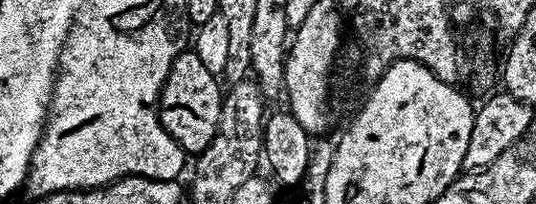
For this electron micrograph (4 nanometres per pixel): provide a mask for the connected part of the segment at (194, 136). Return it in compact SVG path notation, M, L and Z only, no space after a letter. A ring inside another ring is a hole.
M185 49L170 65L170 71L160 90L158 110L160 123L174 137L176 144L188 153L205 151L218 129L222 110L222 87L219 87L217 76L202 65L202 57L198 57L195 49Z

